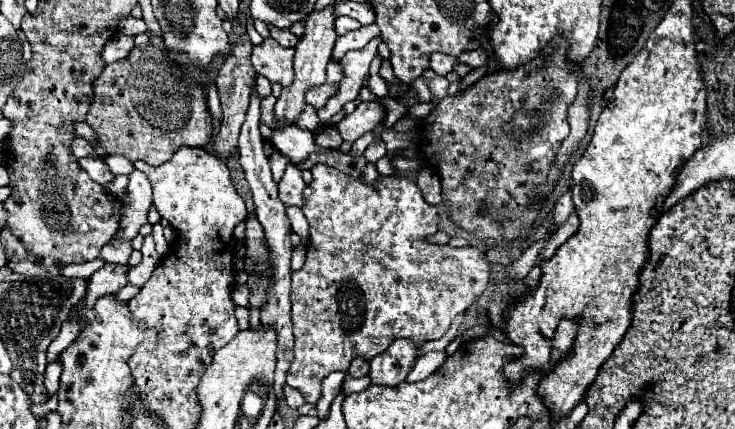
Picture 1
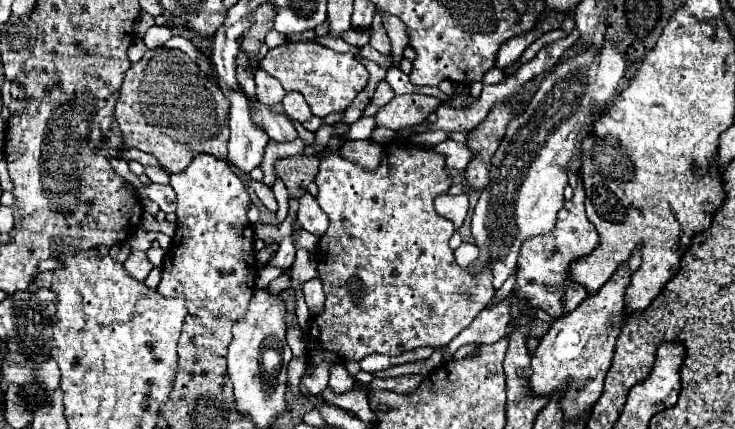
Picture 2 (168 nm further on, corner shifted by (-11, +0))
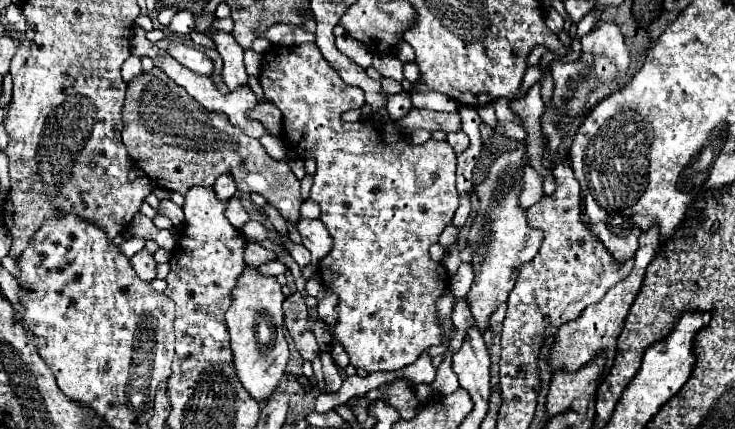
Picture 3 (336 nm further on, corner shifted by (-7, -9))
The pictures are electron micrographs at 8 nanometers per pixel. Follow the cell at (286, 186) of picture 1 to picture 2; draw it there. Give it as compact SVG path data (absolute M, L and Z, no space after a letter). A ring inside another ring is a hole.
M305 192L299 198L299 212L297 212L297 220L301 222L303 230L307 230L309 234L315 236L323 236L323 232L329 226L329 218L327 214L321 210L321 206L317 204L315 196L311 196L309 192Z

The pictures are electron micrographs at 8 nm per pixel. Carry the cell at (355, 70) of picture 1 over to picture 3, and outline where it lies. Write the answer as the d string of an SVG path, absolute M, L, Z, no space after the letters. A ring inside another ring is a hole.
M375 55L373 69L377 69L382 77L401 81L403 79L403 63L393 55Z

